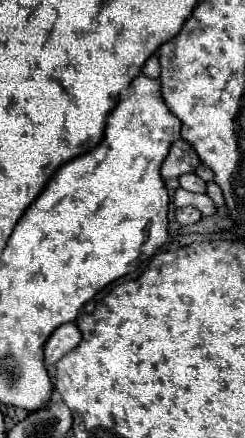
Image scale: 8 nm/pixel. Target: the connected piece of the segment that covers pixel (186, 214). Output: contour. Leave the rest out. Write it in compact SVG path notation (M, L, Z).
M182 207L182 209L176 209L176 221L182 227L188 227L188 225L200 221L200 213L194 207Z

